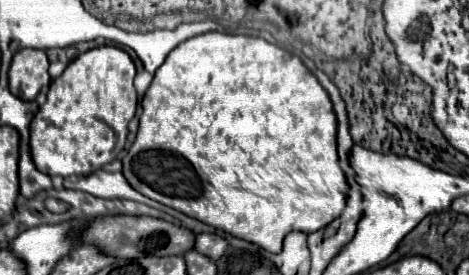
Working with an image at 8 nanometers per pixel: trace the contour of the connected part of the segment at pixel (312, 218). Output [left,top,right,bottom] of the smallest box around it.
[122,33,348,253]

